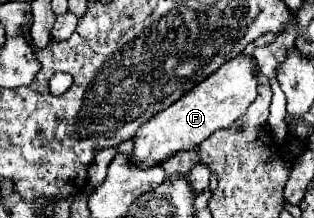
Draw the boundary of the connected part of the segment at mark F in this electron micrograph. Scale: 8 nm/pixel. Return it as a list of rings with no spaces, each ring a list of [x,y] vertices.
[[[244,54],[222,64],[222,68],[218,68],[214,74],[202,80],[186,96],[182,96],[170,108],[158,112],[138,128],[136,136],[132,138],[134,150],[130,152],[130,162],[138,168],[158,166],[182,150],[192,150],[208,136],[212,136],[216,130],[230,128],[242,114],[246,114],[248,106],[254,102],[258,94],[258,82],[254,78],[254,72],[256,64]]]

